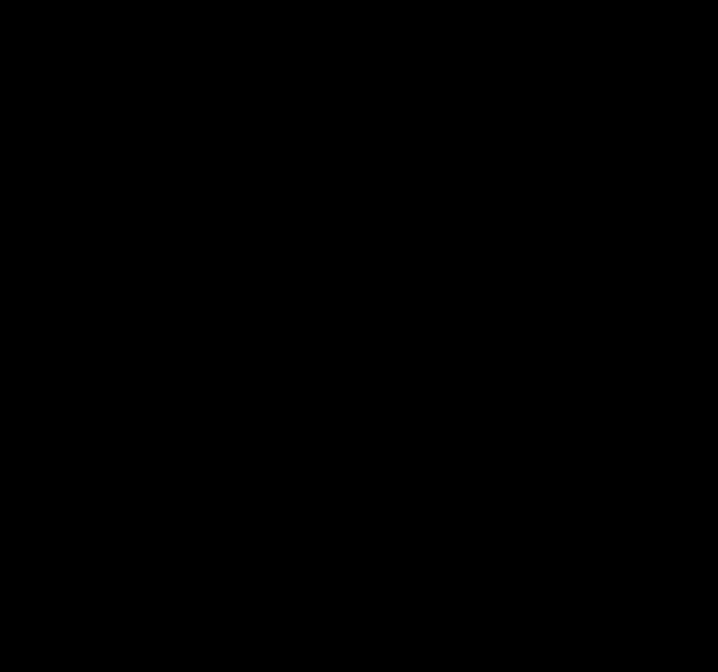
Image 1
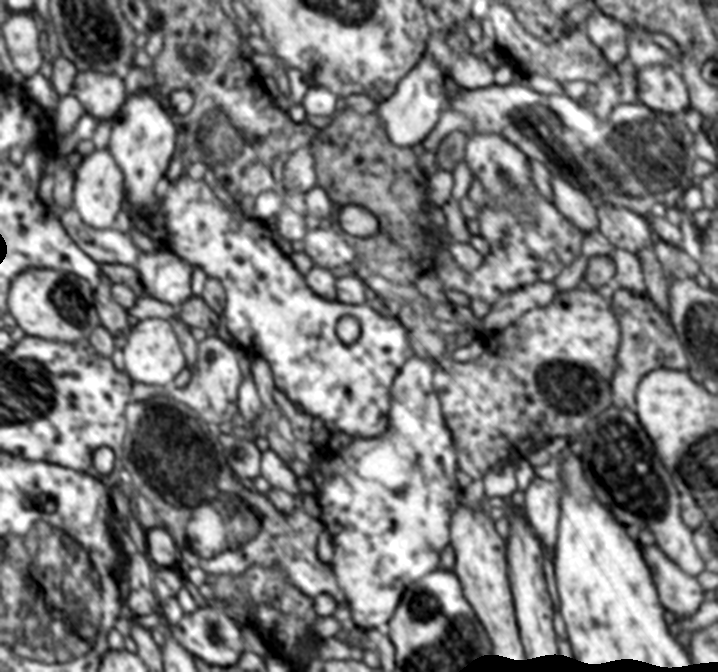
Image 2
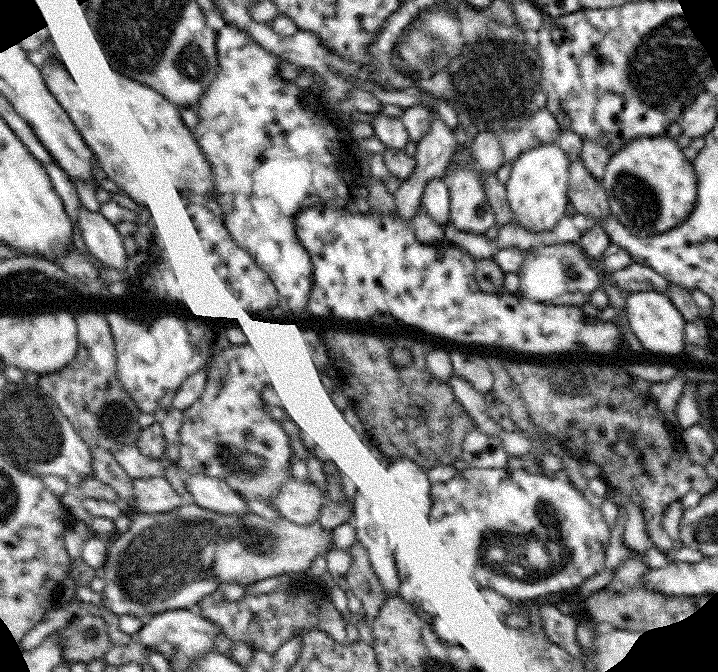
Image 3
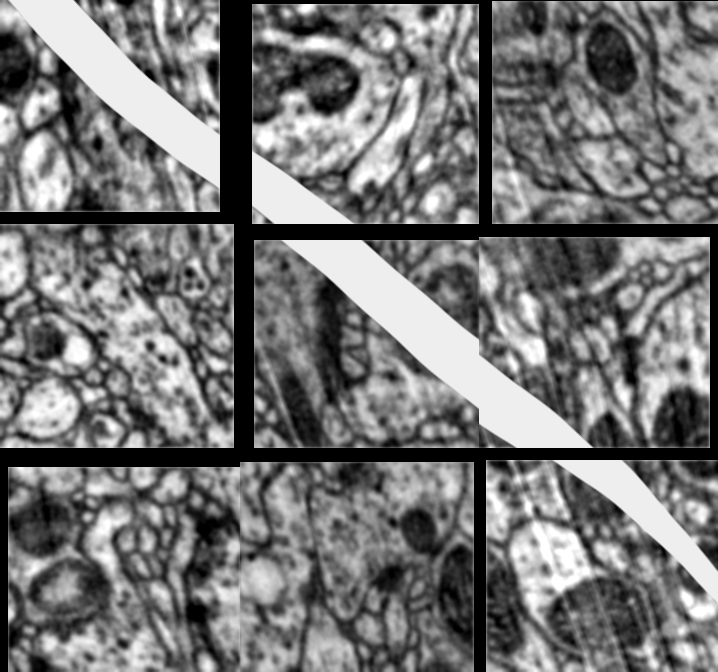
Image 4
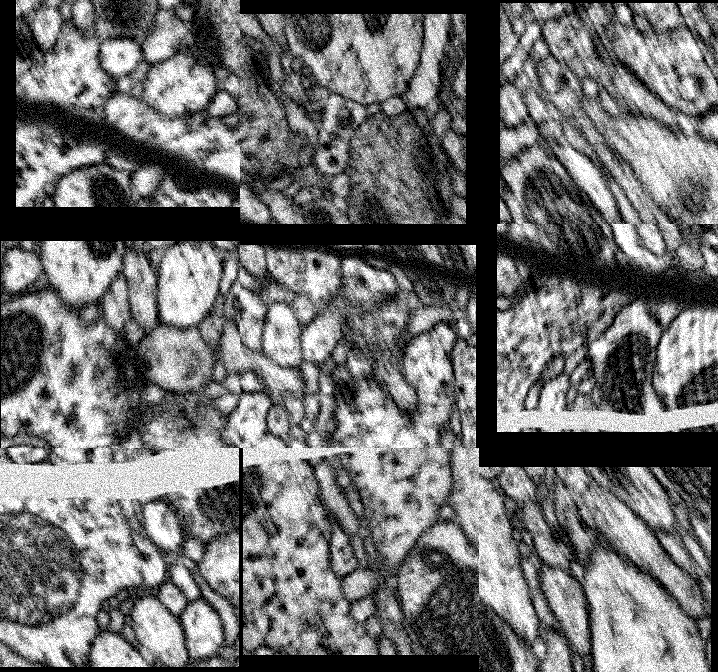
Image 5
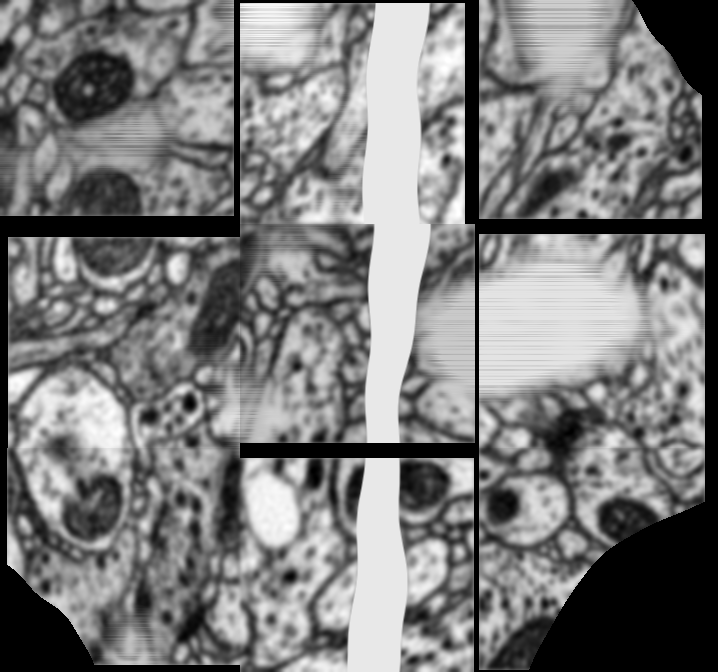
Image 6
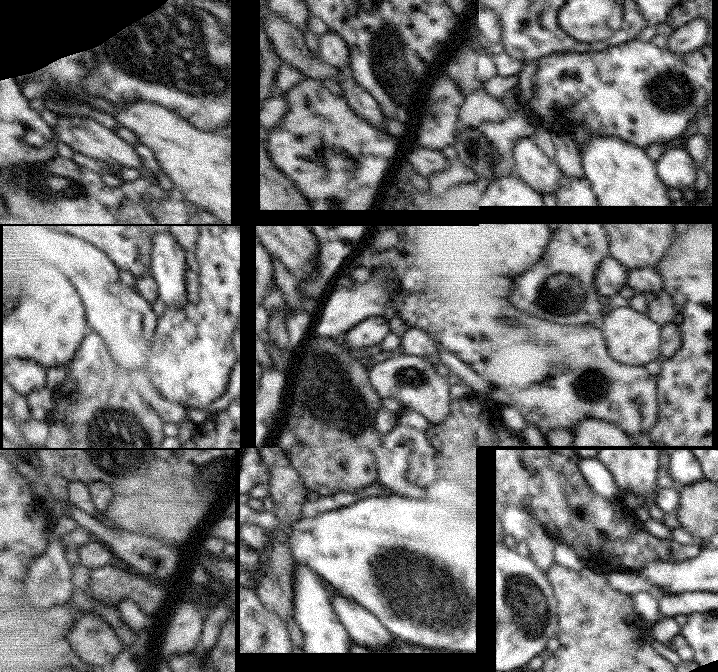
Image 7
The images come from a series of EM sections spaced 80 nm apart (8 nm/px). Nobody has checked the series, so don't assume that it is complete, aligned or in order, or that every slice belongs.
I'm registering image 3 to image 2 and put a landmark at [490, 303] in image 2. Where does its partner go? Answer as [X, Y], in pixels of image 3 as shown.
[229, 355]

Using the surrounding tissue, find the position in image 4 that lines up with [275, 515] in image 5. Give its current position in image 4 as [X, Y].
[105, 618]

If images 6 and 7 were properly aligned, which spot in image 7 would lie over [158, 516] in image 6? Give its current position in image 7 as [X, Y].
[530, 522]

